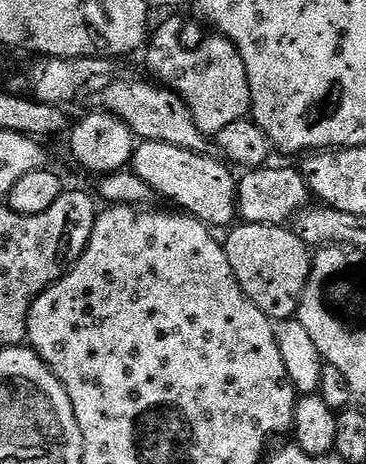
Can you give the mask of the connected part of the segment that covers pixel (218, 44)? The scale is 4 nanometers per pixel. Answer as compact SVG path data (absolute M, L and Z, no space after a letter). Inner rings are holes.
M168 18L160 27L151 31L146 55L148 54L148 70L151 77L165 90L172 90L181 98L186 108L190 110L190 116L194 116L194 124L198 124L198 132L209 136L215 136L234 124L234 120L242 120L252 113L252 101L250 100L250 80L246 76L246 64L238 52L238 48L230 39L221 34L213 33L212 38L201 37L197 46L185 46L184 27L185 19Z

